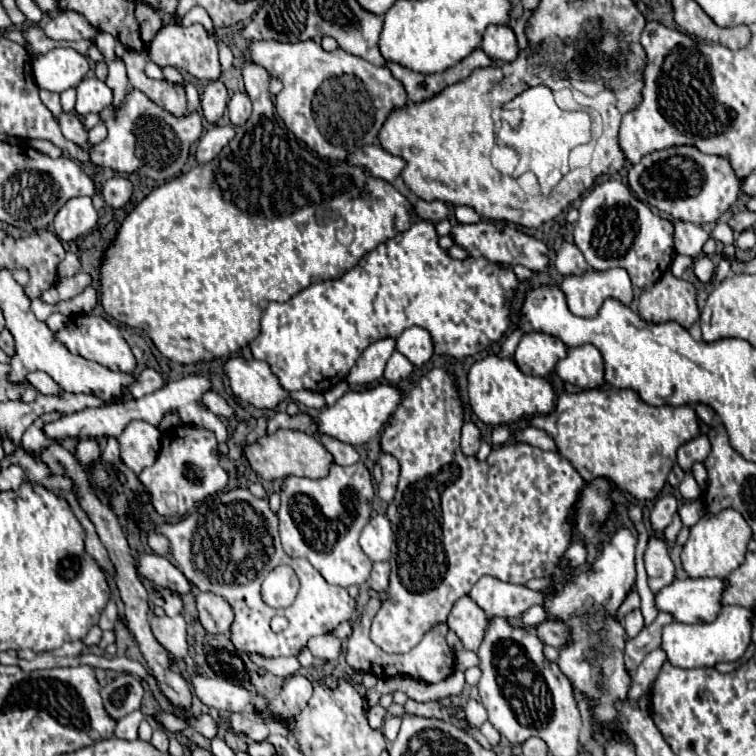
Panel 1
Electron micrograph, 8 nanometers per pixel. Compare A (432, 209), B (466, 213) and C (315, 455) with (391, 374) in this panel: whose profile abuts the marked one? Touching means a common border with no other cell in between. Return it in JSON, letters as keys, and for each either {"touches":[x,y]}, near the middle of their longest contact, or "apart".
{"A":"apart","B":"apart","C":"apart"}

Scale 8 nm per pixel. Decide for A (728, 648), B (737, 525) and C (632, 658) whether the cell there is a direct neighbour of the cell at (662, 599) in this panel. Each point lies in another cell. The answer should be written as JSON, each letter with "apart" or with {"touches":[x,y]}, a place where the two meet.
{"A":{"touches":[700,622]},"B":{"touches":[704,577]},"C":{"touches":[668,613]}}

